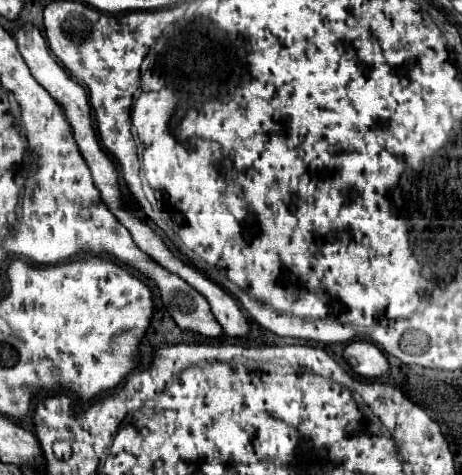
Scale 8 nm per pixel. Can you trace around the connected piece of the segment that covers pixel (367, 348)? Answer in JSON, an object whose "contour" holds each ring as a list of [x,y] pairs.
{"contour":[[[369,341],[350,342],[344,349],[344,357],[350,363],[354,373],[368,377],[368,379],[376,379],[390,371],[390,363],[388,363],[386,355]]]}

